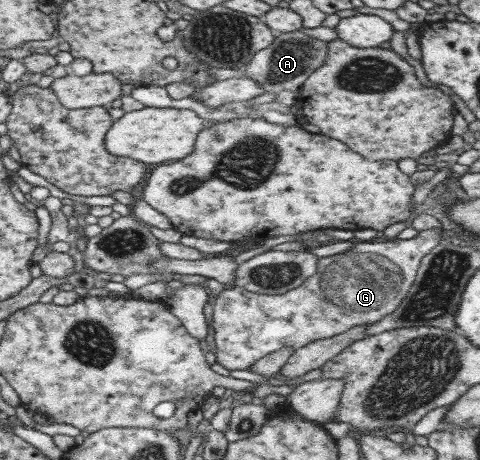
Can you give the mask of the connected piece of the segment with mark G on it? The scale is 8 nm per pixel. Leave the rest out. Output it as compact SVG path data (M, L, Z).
M442 230L422 231L417 237L398 239L395 242L391 239L387 242L358 241L356 245L352 245L352 249L344 253L320 258L316 275L308 277L301 287L282 295L260 295L242 287L222 291L213 309L216 362L229 371L248 369L252 363L278 349L292 346L292 350L295 350L312 341L344 333L354 326L380 321L406 298L414 284L421 259L440 243Z

